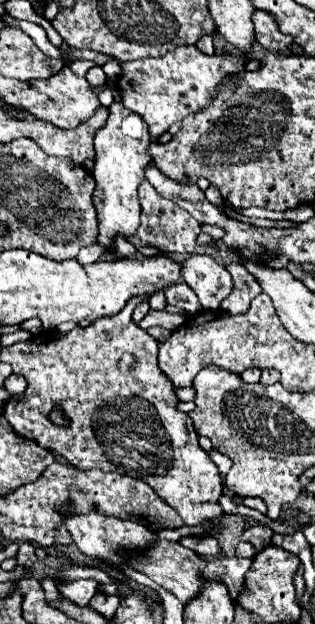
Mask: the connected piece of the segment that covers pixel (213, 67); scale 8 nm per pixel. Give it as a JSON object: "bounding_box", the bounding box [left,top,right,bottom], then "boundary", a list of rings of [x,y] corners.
{"bounding_box":[118,45,250,139],"boundary":[[[196,45],[178,47],[156,59],[136,59],[122,63],[122,75],[118,79],[118,89],[124,107],[138,113],[146,123],[154,139],[168,131],[176,121],[182,121],[190,113],[202,111],[216,95],[218,87],[230,75],[240,77],[246,73],[246,63],[250,53],[214,53],[206,55]]]}

